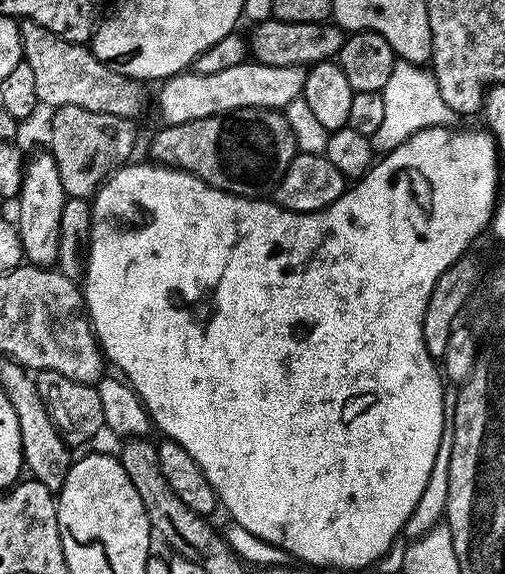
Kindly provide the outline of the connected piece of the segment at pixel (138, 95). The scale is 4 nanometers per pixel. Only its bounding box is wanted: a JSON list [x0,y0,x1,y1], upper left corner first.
[20,19,146,118]

